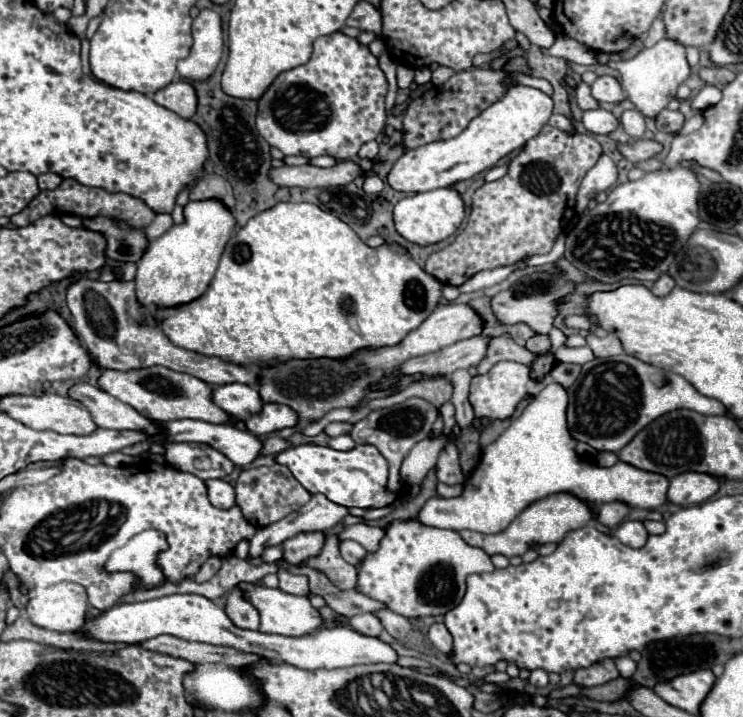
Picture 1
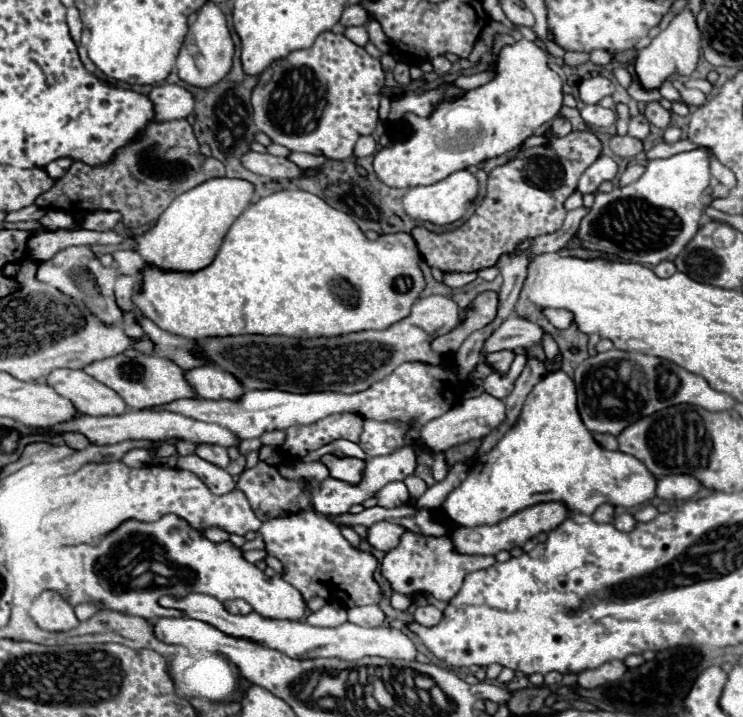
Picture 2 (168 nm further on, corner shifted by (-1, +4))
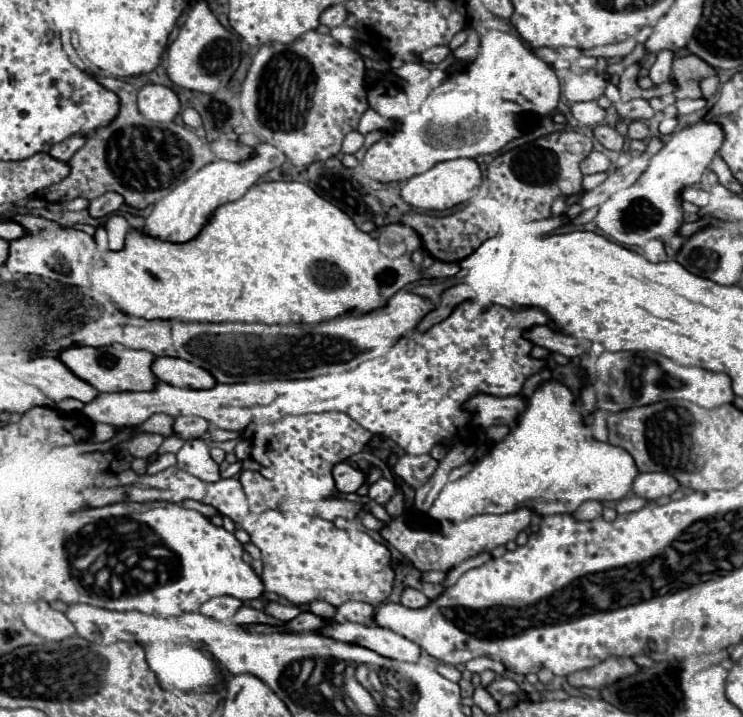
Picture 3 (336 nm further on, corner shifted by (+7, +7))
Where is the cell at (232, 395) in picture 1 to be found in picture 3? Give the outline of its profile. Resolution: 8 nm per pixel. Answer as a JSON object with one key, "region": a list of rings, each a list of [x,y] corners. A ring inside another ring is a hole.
{"region":[[[156,357],[152,361],[152,373],[174,387],[188,387],[188,389],[212,389],[216,379],[198,365],[190,361],[180,361],[176,357]]]}

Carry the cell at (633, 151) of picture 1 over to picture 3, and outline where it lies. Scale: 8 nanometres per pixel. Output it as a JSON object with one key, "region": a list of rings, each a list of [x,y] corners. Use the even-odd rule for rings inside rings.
{"region":[[[596,125],[592,131],[594,131],[594,137],[598,139],[598,143],[604,149],[620,151],[624,147],[624,137],[616,129],[612,129],[610,125]]]}

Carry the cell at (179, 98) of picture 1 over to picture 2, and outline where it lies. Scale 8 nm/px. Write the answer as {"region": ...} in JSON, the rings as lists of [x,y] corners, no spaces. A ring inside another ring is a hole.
{"region":[[[160,84],[154,86],[148,98],[154,102],[156,120],[178,120],[186,118],[194,110],[192,94],[178,84]]]}

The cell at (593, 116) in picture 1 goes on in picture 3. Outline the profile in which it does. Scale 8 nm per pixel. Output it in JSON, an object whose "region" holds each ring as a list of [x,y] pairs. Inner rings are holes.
{"region":[[[588,101],[588,103],[574,103],[570,107],[570,113],[572,117],[582,123],[582,125],[588,125],[588,127],[594,127],[598,123],[604,121],[604,115],[606,111],[596,103],[596,101]]]}

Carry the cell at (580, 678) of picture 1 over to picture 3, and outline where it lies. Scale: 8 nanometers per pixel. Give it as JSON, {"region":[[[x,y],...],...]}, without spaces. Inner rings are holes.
{"region":[[[610,657],[596,667],[570,673],[566,679],[572,687],[604,689],[604,685],[610,685],[612,681],[620,681],[620,677],[628,677],[638,669],[642,667],[638,667],[630,657]]]}

